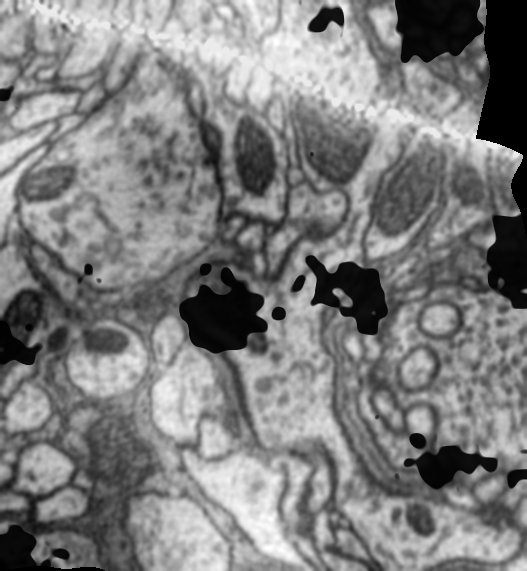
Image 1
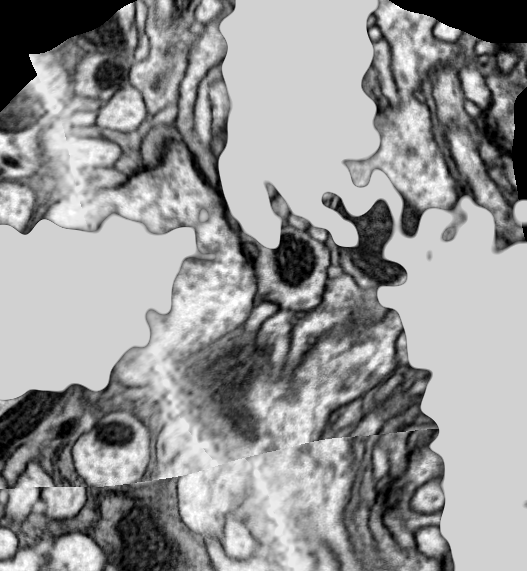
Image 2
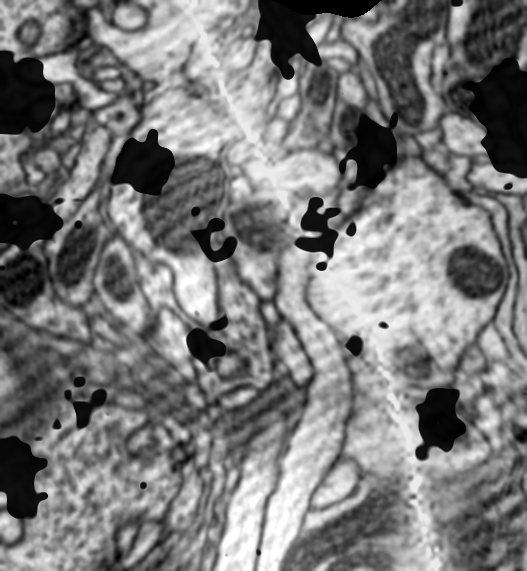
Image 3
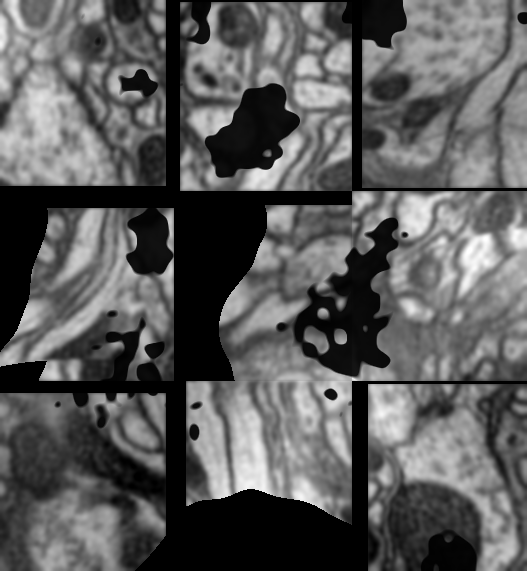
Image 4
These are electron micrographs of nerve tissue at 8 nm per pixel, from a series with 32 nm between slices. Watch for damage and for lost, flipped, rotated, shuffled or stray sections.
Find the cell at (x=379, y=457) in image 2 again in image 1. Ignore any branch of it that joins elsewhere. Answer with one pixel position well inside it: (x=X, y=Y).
(x=352, y=341)

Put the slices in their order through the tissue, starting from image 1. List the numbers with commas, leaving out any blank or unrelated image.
1, 2, 4, 3

